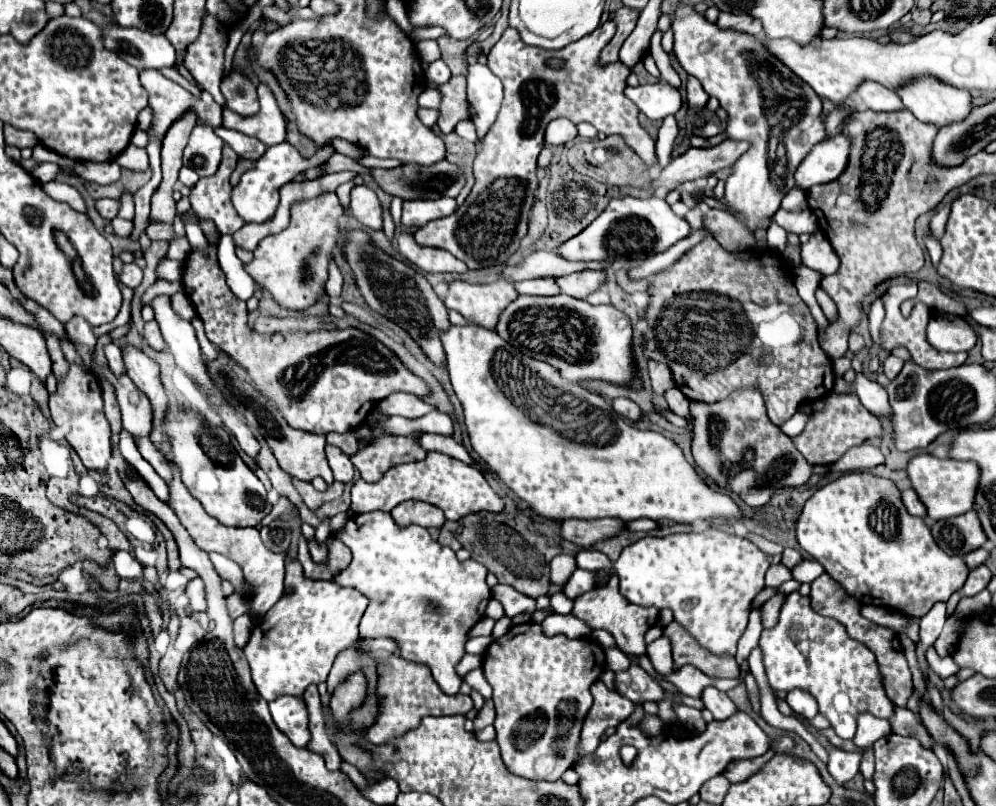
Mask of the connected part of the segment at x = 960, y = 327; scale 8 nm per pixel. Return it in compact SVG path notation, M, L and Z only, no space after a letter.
M938 313L928 323L928 341L940 351L970 351L976 333L964 319Z

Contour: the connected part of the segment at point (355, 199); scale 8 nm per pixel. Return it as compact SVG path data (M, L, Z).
M356 185L352 189L350 201L352 215L370 229L382 229L382 207L376 193L366 185Z

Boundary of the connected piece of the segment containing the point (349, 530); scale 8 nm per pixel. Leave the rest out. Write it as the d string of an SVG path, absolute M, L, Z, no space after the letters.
M364 513L356 519L350 515L346 527L336 537L342 539L354 555L348 569L336 577L336 583L354 587L370 599L370 607L360 621L360 637L396 639L404 659L426 665L440 689L446 695L456 695L462 679L456 675L454 665L464 655L468 631L484 617L486 605L492 597L486 585L488 569L474 559L468 559L464 563L458 561L456 553L450 547L442 547L438 541L430 539L430 533L424 527L398 527L390 513Z

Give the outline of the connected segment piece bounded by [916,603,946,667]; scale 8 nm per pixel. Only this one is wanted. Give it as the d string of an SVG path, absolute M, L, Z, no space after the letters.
M936 603L922 619L920 619L920 645L916 645L916 655L922 663L922 667L926 667L926 659L924 653L930 645L934 645L934 641L938 639L942 625L946 621L946 603Z

